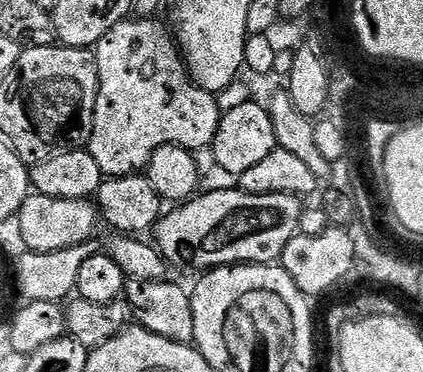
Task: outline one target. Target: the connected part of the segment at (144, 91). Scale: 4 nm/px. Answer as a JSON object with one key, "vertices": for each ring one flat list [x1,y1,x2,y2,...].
{"vertices":[[126,19,111,27,95,46,101,86,95,107,95,131,87,151,106,178,127,177,148,170,150,159,164,145,208,150,221,126,223,112,218,98,193,80,170,26,166,22,165,25,161,19]]}

